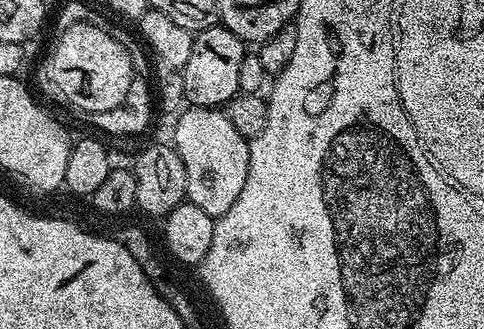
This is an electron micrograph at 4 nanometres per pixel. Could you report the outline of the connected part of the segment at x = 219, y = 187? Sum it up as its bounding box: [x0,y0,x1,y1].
[171,107,250,219]

